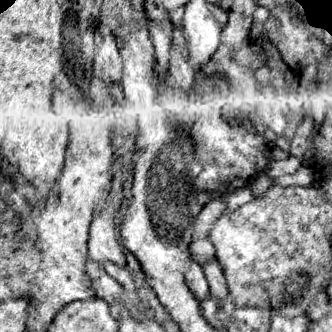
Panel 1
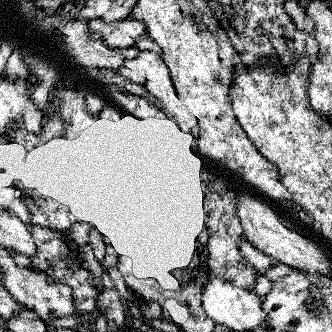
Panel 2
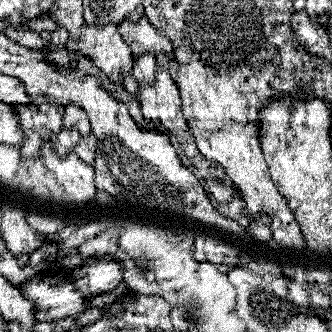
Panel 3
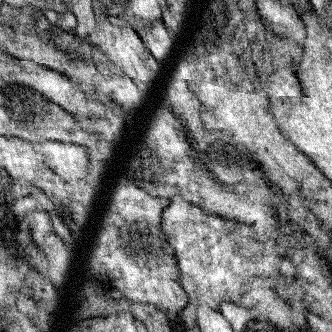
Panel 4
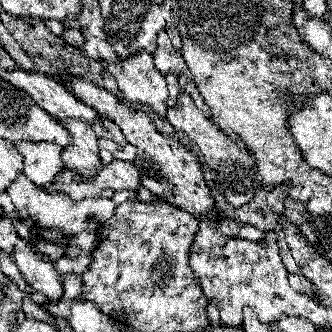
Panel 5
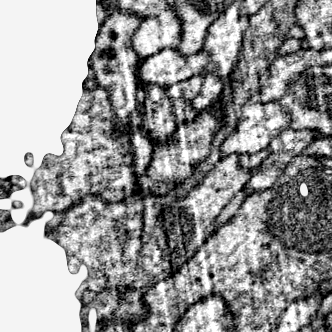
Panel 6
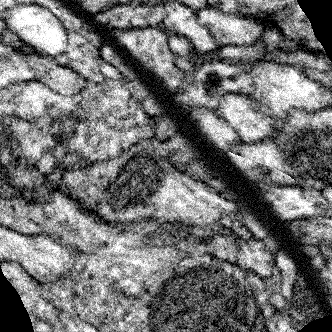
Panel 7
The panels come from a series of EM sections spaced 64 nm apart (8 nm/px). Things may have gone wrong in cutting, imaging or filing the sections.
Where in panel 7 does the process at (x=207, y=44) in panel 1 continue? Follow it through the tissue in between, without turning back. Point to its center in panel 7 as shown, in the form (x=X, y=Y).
(x=35, y=27)

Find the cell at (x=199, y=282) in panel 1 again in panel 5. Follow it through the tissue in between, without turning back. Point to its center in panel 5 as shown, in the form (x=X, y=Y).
(x=106, y=129)

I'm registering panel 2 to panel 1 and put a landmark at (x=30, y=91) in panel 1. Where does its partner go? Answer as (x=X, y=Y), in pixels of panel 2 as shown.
(x=286, y=149)

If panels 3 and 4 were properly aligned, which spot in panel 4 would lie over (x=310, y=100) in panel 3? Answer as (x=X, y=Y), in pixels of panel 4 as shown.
(x=274, y=62)

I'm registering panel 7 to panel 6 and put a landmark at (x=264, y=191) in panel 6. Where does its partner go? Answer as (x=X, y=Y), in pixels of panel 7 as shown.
(x=211, y=254)

